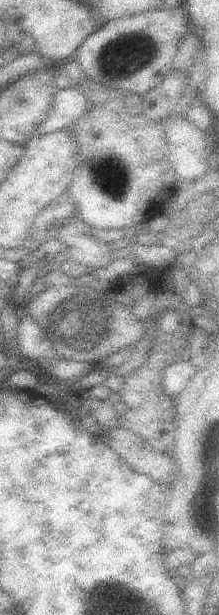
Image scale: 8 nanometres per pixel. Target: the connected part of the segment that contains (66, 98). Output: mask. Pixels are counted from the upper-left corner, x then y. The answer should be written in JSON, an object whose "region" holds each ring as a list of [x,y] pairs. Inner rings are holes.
{"region":[[[70,86],[67,90],[58,89],[53,95],[50,116],[42,122],[40,128],[36,128],[34,134],[44,134],[44,132],[58,130],[62,126],[70,126],[88,108],[90,108],[90,102],[78,92],[76,87]]]}

